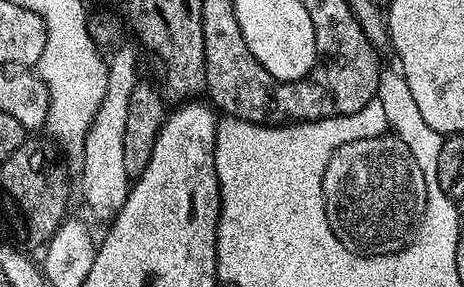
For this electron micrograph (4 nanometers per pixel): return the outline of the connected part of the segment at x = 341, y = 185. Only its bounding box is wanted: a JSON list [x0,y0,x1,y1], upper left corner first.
[323,133,427,255]

